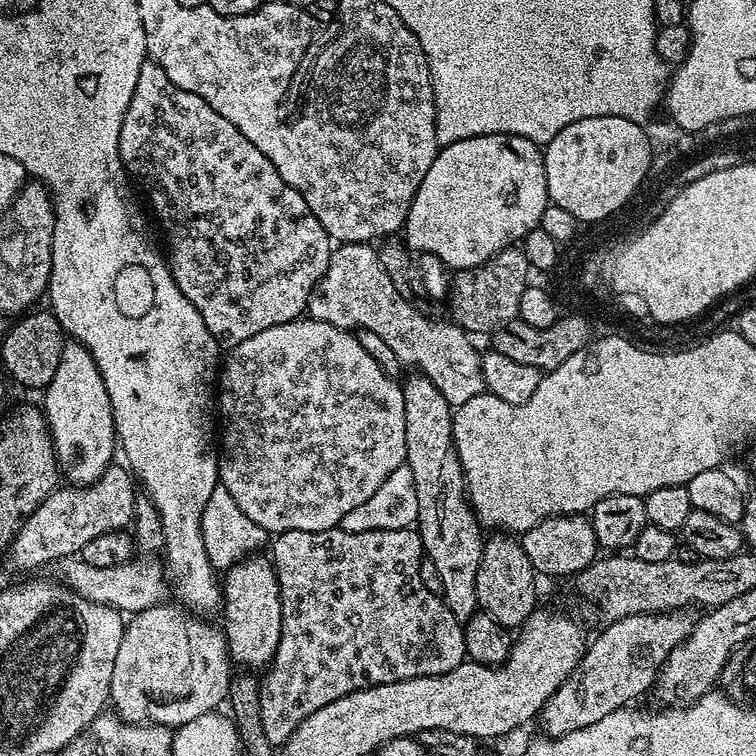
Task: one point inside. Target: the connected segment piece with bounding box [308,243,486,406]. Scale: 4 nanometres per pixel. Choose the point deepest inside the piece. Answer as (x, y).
(355, 292)

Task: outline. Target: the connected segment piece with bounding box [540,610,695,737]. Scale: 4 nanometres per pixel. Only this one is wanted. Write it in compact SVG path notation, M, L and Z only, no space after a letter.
M684 610L660 612L658 615L628 615L626 618L607 623L605 629L593 641L589 641L583 658L571 672L570 678L547 700L540 715L540 723L542 722L545 733L549 737L557 737L585 729L614 710L627 707L651 686L653 688L666 658L691 634L695 619L690 615L692 614Z

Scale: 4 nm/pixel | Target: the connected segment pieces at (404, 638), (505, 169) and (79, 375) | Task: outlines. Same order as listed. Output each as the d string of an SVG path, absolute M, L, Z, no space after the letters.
M337 526L317 532L290 530L279 533L273 540L270 544L270 547L272 546L270 559L276 571L282 598L282 638L278 642L276 656L259 681L261 724L263 733L268 732L266 736L272 736L272 745L285 744L294 734L296 727L306 718L310 718L314 710L322 710L322 706L330 706L330 702L338 702L338 698L357 692L360 688L376 688L379 684L389 684L419 676L441 676L454 670L459 664L465 663L463 623L456 620L454 614L450 614L441 597L430 594L430 590L422 586L420 562L425 559L425 554L419 531L403 528L402 530L362 530L362 534L350 534Z
M482 134L462 138L453 144L445 144L437 152L434 162L430 162L430 170L426 170L426 178L422 178L422 186L418 186L418 194L414 202L410 202L408 217L402 229L402 240L413 253L429 252L437 255L448 270L475 270L481 264L497 256L502 249L511 248L517 242L523 241L530 230L540 227L540 219L549 203L546 174L544 173L544 154L541 145L530 142L530 138L522 138L514 134Z
M65 339L58 370L54 370L54 378L50 378L42 396L42 411L52 435L59 475L63 479L65 476L68 479L65 481L72 486L93 484L113 463L112 451L117 451L118 437L106 382L102 382L102 374L86 346Z

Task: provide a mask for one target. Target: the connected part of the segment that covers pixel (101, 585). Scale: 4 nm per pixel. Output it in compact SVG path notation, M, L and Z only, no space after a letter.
M69 558L59 561L59 579L67 584L71 591L90 602L108 604L117 608L122 614L135 614L153 608L155 604L165 603L170 596L170 584L166 579L166 568L156 558L133 558L122 566L90 566L79 558Z

